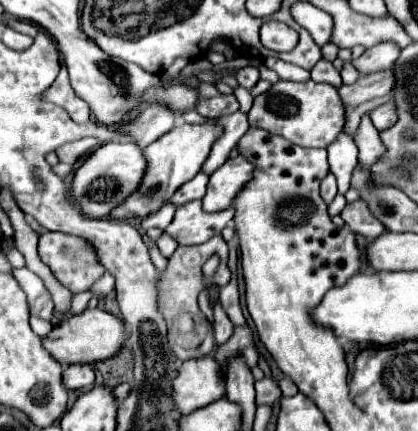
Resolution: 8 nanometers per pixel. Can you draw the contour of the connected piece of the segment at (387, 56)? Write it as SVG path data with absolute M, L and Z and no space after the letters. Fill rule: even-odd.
M386 41L386 43L380 43L380 45L374 45L370 49L366 49L354 63L354 67L366 75L366 73L374 73L374 71L382 71L382 69L390 69L396 59L400 55L400 47L398 45L392 45L392 41Z

